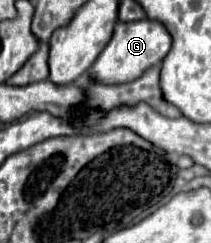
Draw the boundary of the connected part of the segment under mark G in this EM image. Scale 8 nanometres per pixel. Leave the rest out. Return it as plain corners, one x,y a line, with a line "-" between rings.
141,19
141,21
131,21
131,23
119,21
115,25
115,33
113,33
109,45
101,51
97,61
91,65
89,77
93,77
101,83
109,83
109,85
135,81
149,67
161,63
165,59
165,55
169,53
169,49
171,49
171,35
163,23
153,21
153,19

